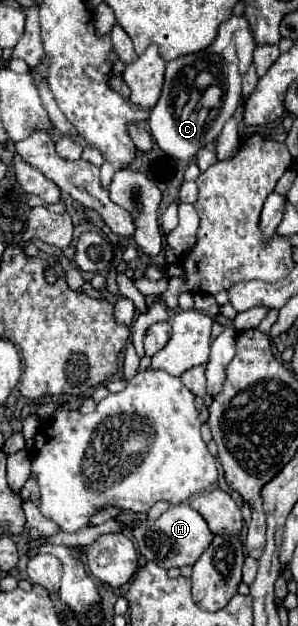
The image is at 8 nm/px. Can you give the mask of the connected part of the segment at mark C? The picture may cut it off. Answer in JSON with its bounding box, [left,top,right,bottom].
[150,16,256,160]

